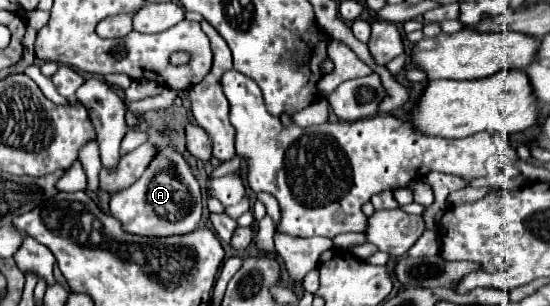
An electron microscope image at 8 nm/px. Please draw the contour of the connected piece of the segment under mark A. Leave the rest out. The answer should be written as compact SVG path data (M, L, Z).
M160 132L160 140L156 140L158 154L152 158L150 166L144 170L142 178L138 178L130 188L114 192L110 198L110 214L122 222L126 232L140 236L172 236L192 232L202 214L202 196L198 180L194 178L190 164L176 150L174 142Z

